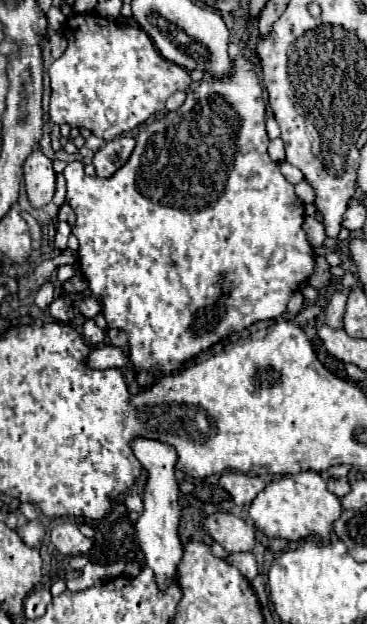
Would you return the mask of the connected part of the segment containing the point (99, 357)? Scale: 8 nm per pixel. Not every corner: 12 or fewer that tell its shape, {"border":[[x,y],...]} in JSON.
{"border":[[95,347],[89,367],[125,367],[129,357],[119,347]]}

